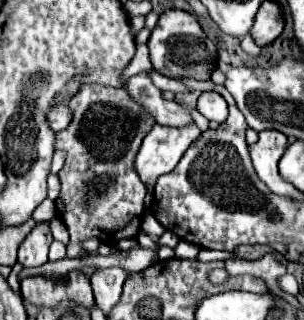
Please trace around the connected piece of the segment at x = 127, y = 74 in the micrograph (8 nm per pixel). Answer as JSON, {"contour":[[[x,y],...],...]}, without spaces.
{"contour":[[[147,44],[137,45],[136,53],[131,62],[124,69],[121,80],[127,81],[130,77],[142,71],[151,70],[152,68]]]}

